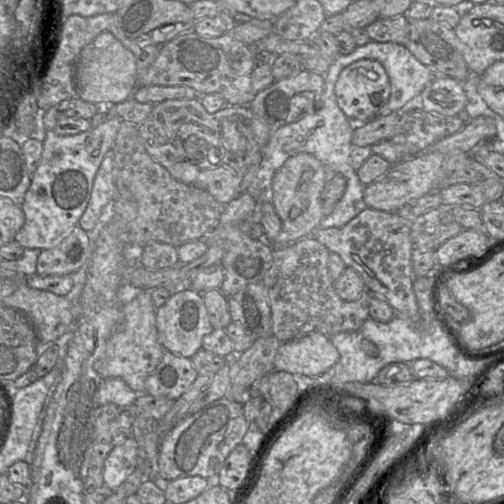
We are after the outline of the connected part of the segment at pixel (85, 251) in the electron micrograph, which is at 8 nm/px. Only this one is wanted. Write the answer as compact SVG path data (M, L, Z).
M76 225L56 246L40 251L36 273L40 276L72 275L87 265L92 251L92 234Z

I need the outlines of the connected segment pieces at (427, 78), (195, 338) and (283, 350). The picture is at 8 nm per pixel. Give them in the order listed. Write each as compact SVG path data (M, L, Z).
M371 40L363 46L357 46L350 54L340 54L336 59L339 63L346 61L345 64L360 59L373 59L384 67L389 77L391 91L389 100L380 110L379 116L386 116L392 112L400 112L407 102L415 96L420 95L423 89L434 79L437 77L447 77L445 75L437 75L430 67L422 64L404 45L392 42L376 42Z
M186 289L171 295L164 305L156 309L157 337L166 352L190 359L201 349L203 337L212 332L202 294Z
M313 332L280 344L273 370L291 375L314 377L328 371L339 360L339 353L325 335Z

